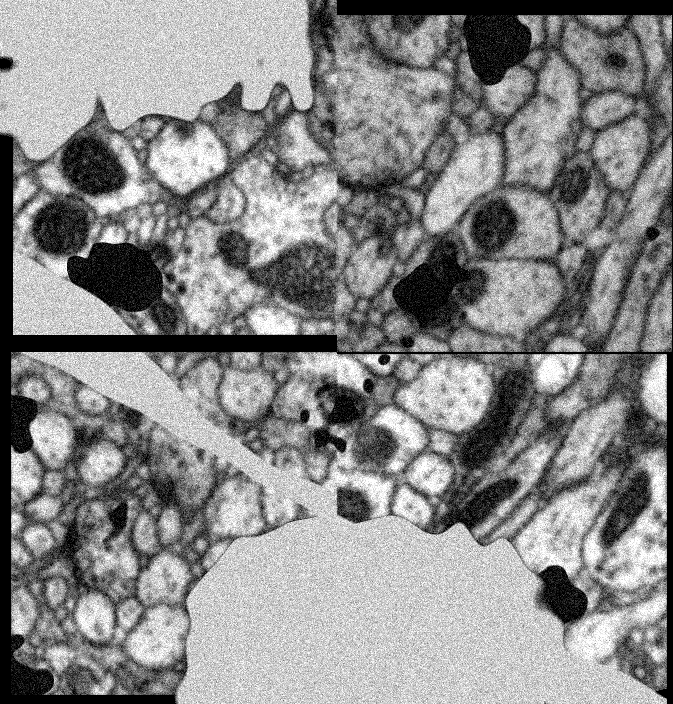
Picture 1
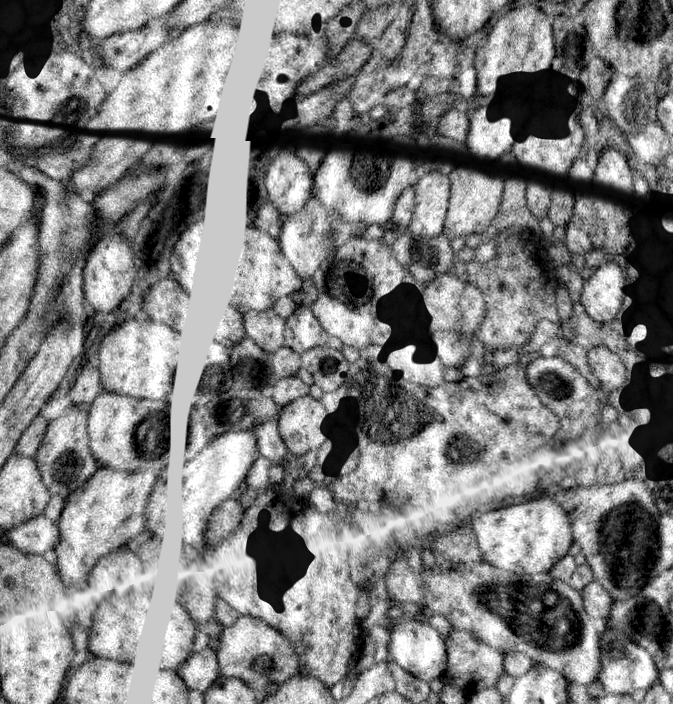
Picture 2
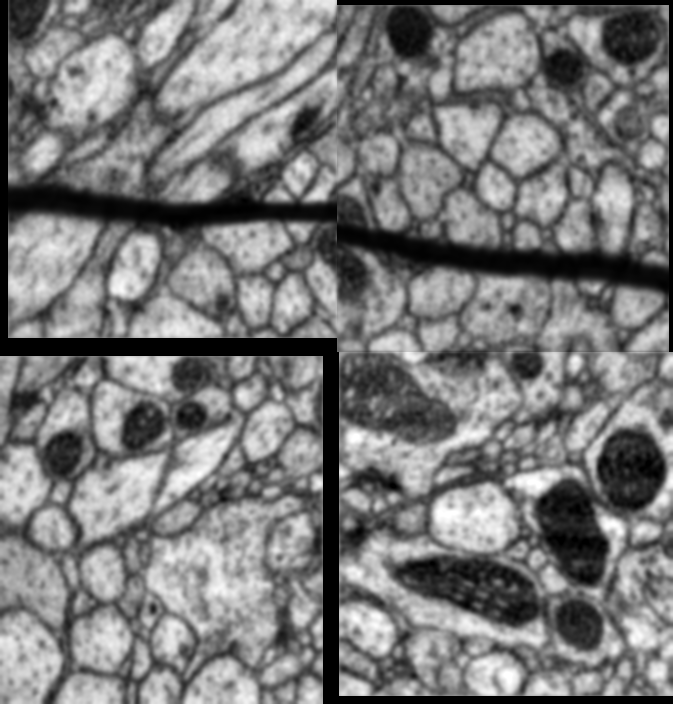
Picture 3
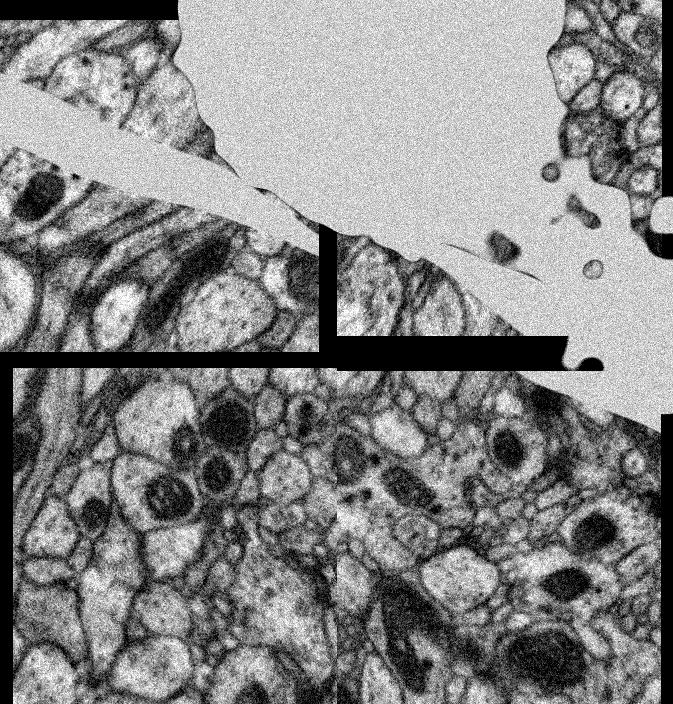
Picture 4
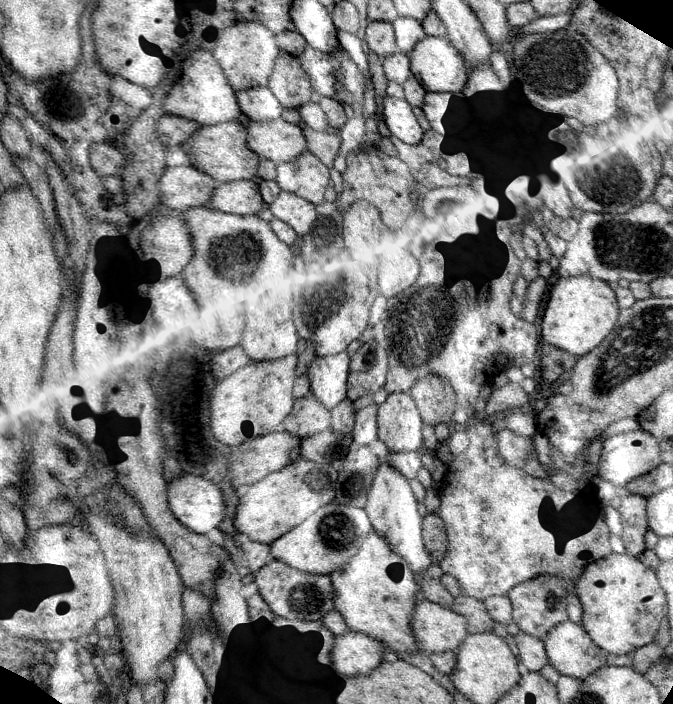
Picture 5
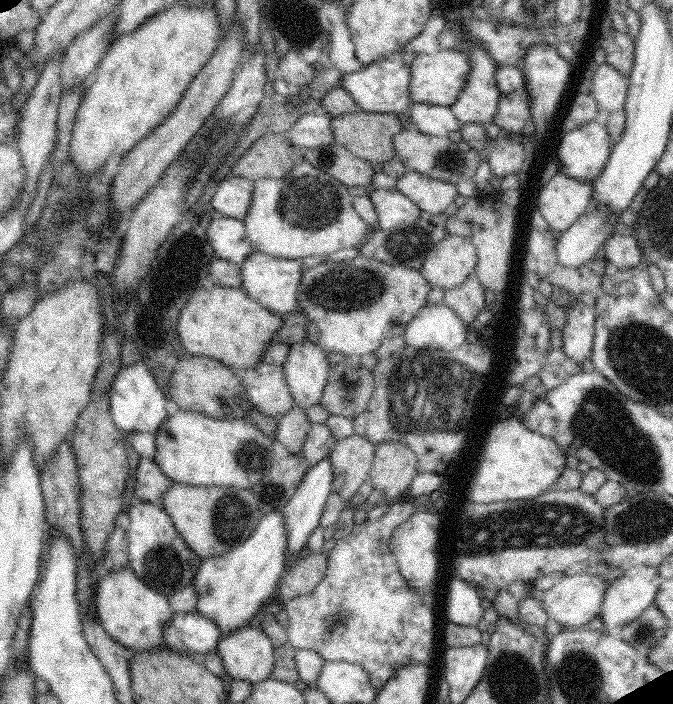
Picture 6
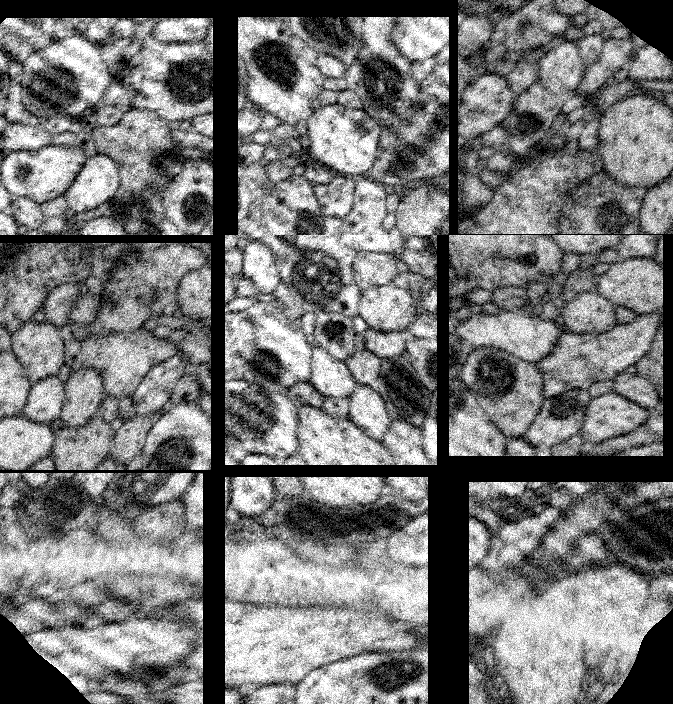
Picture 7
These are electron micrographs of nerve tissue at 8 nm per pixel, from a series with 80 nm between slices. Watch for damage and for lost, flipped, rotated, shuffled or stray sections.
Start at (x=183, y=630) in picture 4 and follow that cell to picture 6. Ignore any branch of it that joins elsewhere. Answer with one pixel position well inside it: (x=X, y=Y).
(x=248, y=653)

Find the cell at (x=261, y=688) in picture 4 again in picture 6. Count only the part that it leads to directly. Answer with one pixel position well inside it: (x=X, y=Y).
(x=344, y=683)

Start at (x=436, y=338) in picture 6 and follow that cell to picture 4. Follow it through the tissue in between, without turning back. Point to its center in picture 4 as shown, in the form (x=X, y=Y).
(x=402, y=435)

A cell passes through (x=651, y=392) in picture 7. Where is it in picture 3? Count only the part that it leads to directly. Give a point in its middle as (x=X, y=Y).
(x=54, y=528)

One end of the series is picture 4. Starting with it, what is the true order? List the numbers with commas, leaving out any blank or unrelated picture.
4, 7, 1, 2, 5, 3, 6

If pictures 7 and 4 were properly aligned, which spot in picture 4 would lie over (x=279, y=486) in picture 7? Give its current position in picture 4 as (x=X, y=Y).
(x=252, y=256)

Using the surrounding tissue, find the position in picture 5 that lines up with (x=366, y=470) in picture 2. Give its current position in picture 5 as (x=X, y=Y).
(x=458, y=376)

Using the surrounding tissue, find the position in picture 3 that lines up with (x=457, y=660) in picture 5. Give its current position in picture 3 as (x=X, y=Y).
(x=94, y=611)

